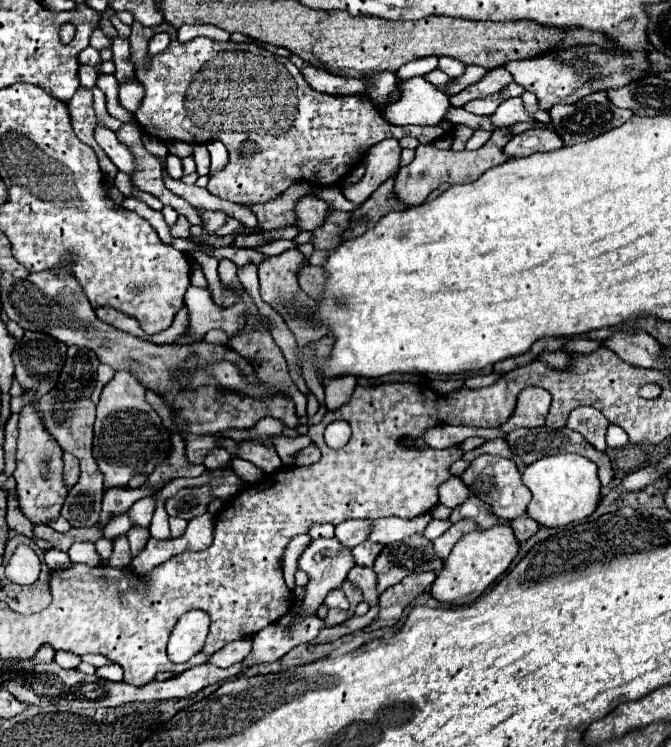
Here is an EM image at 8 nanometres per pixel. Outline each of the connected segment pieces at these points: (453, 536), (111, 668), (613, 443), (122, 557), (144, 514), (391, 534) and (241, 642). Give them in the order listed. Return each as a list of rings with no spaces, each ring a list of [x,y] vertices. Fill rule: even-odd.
[[[462,521],[462,523],[452,525],[444,535],[440,535],[438,539],[434,539],[434,551],[436,551],[436,555],[438,555],[440,559],[446,559],[446,557],[450,555],[452,547],[454,547],[454,543],[456,543],[462,535],[466,535],[466,533],[470,533],[470,531],[474,531],[474,529],[476,529],[476,523],[470,523],[470,521]]]
[[[106,663],[104,667],[96,669],[96,675],[108,681],[122,681],[122,667],[116,663]]]
[[[610,425],[608,433],[606,433],[606,443],[608,443],[610,449],[618,449],[618,447],[628,443],[628,435],[618,425]]]
[[[121,535],[113,541],[113,552],[110,558],[105,562],[111,567],[128,567],[132,561],[132,553],[126,535]]]
[[[154,495],[150,497],[144,497],[140,501],[136,501],[130,511],[128,511],[128,517],[132,519],[132,525],[134,527],[148,527],[150,521],[152,521],[152,513],[154,513]]]
[[[426,513],[422,517],[414,517],[414,519],[400,519],[400,517],[372,519],[368,541],[374,541],[374,543],[402,541],[402,539],[406,539],[410,535],[422,533],[430,521],[432,521],[430,513]]]
[[[242,637],[242,639],[230,641],[220,651],[208,655],[208,663],[218,665],[218,667],[230,667],[230,665],[246,659],[250,651],[252,651],[252,639],[250,637]]]

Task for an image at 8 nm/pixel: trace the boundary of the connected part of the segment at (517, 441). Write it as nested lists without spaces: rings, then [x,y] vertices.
[[[548,427],[516,429],[506,435],[506,441],[510,445],[510,451],[528,465],[554,453],[580,453],[598,465],[598,477],[602,485],[608,485],[614,477],[608,455],[594,451],[594,447],[590,447],[590,443],[582,435],[570,431],[568,427],[562,431]]]

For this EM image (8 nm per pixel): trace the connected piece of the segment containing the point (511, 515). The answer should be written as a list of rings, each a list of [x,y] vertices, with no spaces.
[[[480,455],[470,463],[470,467],[460,475],[460,479],[462,479],[462,483],[466,483],[466,487],[470,489],[472,495],[476,495],[484,503],[488,503],[498,517],[508,519],[508,521],[520,517],[526,511],[526,505],[530,503],[530,497],[532,497],[530,489],[524,487],[522,479],[520,479],[520,471],[518,471],[516,463],[506,457]]]

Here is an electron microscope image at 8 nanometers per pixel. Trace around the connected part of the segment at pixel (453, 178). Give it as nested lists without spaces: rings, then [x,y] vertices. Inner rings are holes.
[[[496,129],[492,133],[492,139],[486,141],[484,147],[476,149],[476,151],[442,151],[438,147],[430,145],[418,145],[416,149],[416,157],[410,165],[402,167],[400,173],[396,175],[396,185],[394,185],[394,195],[400,199],[400,203],[404,205],[420,205],[436,187],[440,187],[442,183],[472,183],[474,179],[478,179],[484,171],[502,165],[502,161],[506,161],[508,157],[502,153],[502,147],[510,141],[510,133],[508,129]]]

